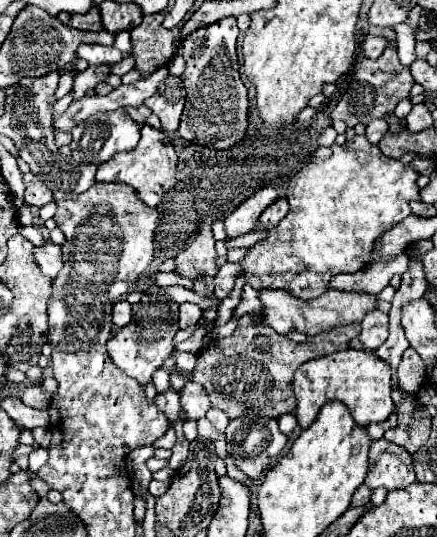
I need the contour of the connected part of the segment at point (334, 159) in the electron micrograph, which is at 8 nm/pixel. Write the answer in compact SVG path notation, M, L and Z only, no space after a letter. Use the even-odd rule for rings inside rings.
M354 136L344 146L334 144L328 148L318 148L314 152L312 162L308 162L288 184L288 192L286 192L286 198L290 202L288 216L274 230L268 232L268 238L264 242L252 246L242 262L238 264L228 262L220 268L218 276L214 277L214 295L221 303L233 290L236 274L244 270L246 282L252 284L252 288L258 292L264 288L272 288L272 290L292 288L294 296L304 300L322 296L328 282L336 274L344 274L344 272L352 274L362 270L368 262L372 262L374 242L410 214L410 206L408 206L410 200L420 200L420 188L416 184L418 176L420 174L414 170L414 166L384 156L378 146L366 140L366 136ZM306 272L308 272L308 286L294 288L292 278Z

